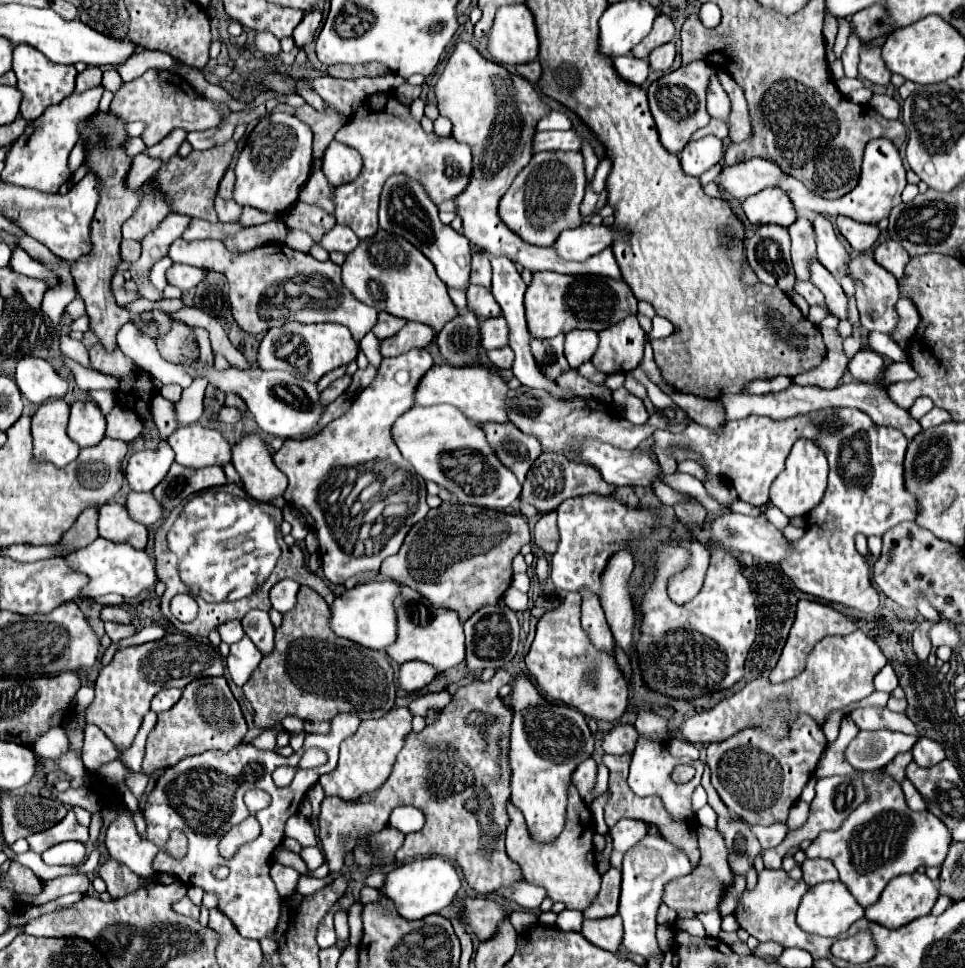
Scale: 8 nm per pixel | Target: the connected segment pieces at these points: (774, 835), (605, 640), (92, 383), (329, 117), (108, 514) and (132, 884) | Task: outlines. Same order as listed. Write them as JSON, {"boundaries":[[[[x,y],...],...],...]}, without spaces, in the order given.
{"boundaries":[[[[776,823],[776,825],[770,825],[770,827],[760,827],[760,825],[748,825],[750,831],[754,831],[754,835],[758,837],[762,849],[770,849],[770,847],[776,847],[784,841],[786,837],[786,825],[782,823]]],[[[590,595],[590,641],[600,649],[614,655],[614,635],[606,621],[606,615],[594,595]]],[[[62,355],[64,364],[71,370],[72,375],[76,377],[76,383],[80,389],[84,391],[92,391],[92,389],[110,389],[110,391],[118,391],[120,387],[120,379],[114,375],[104,375],[100,371],[90,371],[79,363]]],[[[302,105],[296,111],[296,117],[300,121],[304,121],[312,133],[314,133],[314,169],[320,169],[322,165],[322,155],[324,149],[328,147],[328,143],[334,139],[336,131],[346,123],[342,115],[338,115],[332,107],[326,105],[324,113],[318,113],[314,107],[310,105]]],[[[110,501],[100,507],[98,533],[100,537],[110,541],[126,541],[136,549],[144,549],[148,541],[146,525],[132,521],[132,517],[128,517],[126,505],[116,501]]],[[[108,857],[108,859],[98,867],[98,873],[100,873],[100,877],[104,879],[104,883],[106,883],[108,893],[110,893],[112,899],[118,899],[118,897],[128,895],[130,891],[136,891],[144,881],[156,881],[156,877],[152,877],[152,879],[142,879],[142,877],[138,877],[138,875],[132,873],[126,865],[116,863],[112,857]]]]}

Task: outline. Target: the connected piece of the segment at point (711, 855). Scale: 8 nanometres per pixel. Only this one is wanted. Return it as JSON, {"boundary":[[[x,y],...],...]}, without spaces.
{"boundary":[[[696,827],[696,835],[698,847],[700,853],[702,853],[700,865],[696,867],[696,871],[668,883],[666,889],[664,889],[662,901],[674,911],[692,911],[692,913],[718,911],[720,901],[722,901],[722,897],[726,893],[726,887],[730,887],[734,883],[734,875],[732,875],[732,871],[728,867],[728,861],[726,861],[728,851],[726,851],[722,835],[716,829],[708,829],[708,827]]]}

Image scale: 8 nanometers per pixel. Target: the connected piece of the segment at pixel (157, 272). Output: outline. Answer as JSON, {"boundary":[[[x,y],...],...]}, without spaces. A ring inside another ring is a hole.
{"boundary":[[[164,257],[164,259],[160,259],[160,261],[156,261],[154,265],[152,265],[152,269],[148,271],[148,281],[156,287],[156,289],[164,289],[168,283],[166,283],[166,279],[164,279],[164,273],[166,273],[166,269],[172,265],[172,261],[168,259],[168,257]]]}

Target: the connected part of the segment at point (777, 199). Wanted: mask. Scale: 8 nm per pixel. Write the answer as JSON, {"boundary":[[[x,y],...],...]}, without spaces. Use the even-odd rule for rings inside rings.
{"boundary":[[[778,187],[764,189],[764,191],[748,197],[742,203],[742,209],[744,209],[748,221],[756,223],[756,225],[776,223],[782,227],[790,227],[798,219],[798,213],[796,213],[792,201]]]}

